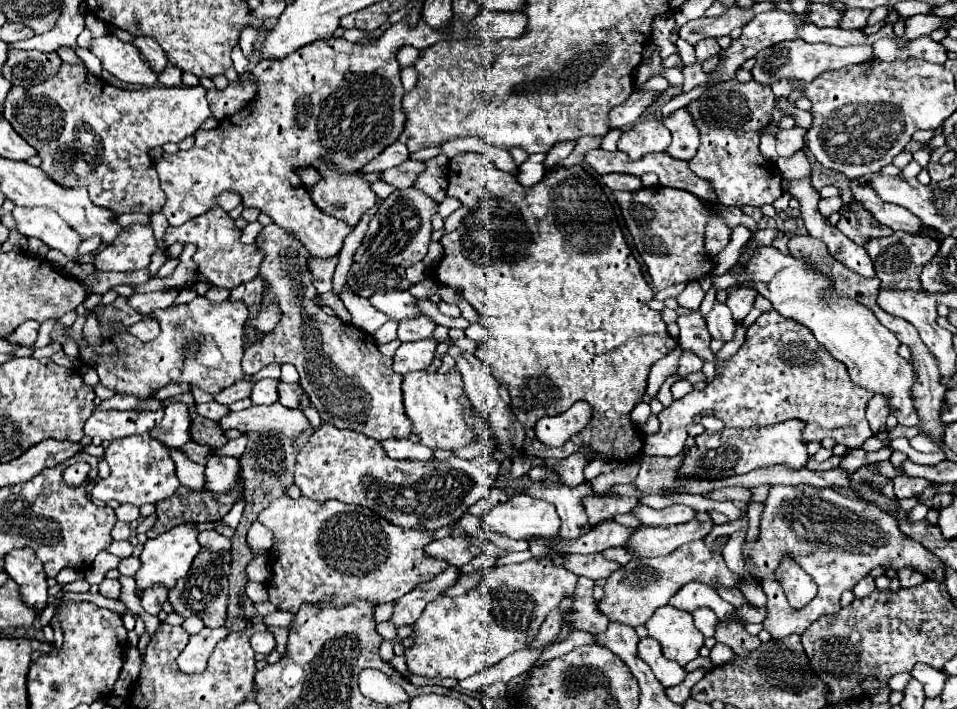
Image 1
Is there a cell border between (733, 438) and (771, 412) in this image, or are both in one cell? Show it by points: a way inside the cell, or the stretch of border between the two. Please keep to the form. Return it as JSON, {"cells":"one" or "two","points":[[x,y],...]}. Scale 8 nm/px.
{"cells":"two","points":[[726,426],[743,429],[751,427],[763,428],[784,423],[789,419],[803,420],[806,425],[802,436],[806,444]]}

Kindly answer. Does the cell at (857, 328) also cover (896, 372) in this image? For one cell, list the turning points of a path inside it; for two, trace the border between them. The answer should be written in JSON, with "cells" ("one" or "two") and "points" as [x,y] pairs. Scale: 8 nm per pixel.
{"cells":"one","points":[[876,348]]}

